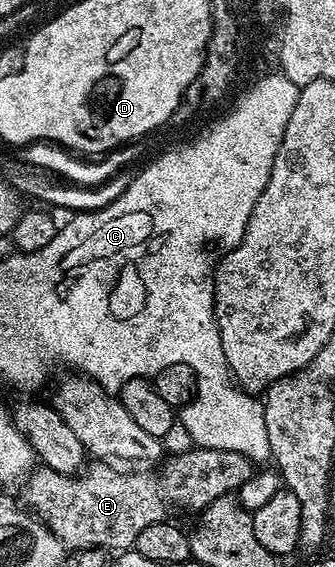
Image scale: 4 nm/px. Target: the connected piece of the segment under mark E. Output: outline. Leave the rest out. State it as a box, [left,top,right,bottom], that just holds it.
[23,447,254,551]

